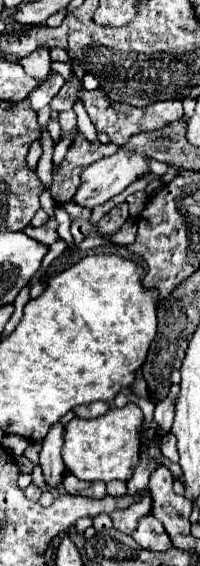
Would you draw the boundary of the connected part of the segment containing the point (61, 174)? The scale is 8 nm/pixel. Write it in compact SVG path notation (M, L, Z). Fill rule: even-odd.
M80 131L72 133L72 143L58 167L52 169L54 181L50 195L56 203L72 203L76 189L80 187L80 173L102 157L116 153L116 145L102 145L98 141L88 141Z

